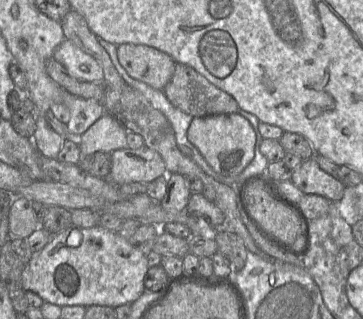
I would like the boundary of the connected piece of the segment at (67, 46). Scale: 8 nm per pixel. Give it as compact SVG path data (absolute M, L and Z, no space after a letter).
M66 38L55 49L52 58L79 81L102 83L104 80L103 69L97 60Z

